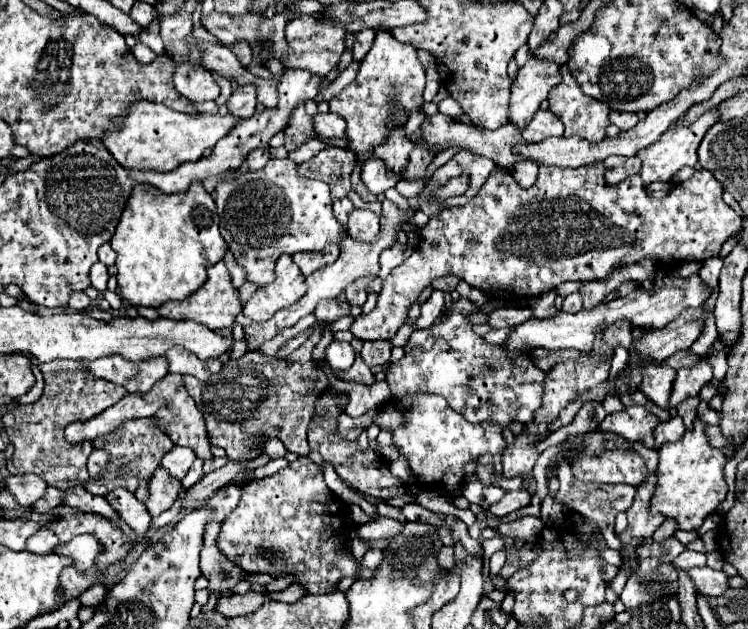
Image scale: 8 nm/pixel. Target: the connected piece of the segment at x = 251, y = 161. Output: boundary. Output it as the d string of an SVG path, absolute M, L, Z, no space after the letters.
M256 148L248 154L248 170L260 170L270 160L270 148Z

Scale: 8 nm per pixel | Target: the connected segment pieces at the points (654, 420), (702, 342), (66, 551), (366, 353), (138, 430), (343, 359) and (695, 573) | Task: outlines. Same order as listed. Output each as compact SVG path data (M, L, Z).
M628 406L622 412L612 412L608 414L602 424L600 430L608 430L608 432L616 432L620 436L624 436L630 442L642 442L646 444L646 448L654 448L654 428L658 424L658 416L650 414L646 408L642 406Z
M711 313L706 321L705 327L694 342L694 344L688 349L689 351L696 353L698 355L705 355L712 349L712 344L717 338L717 329L715 324L715 317Z
M82 534L72 538L68 546L58 546L56 554L72 558L74 562L78 562L78 570L84 572L94 566L94 558L96 554L100 554L100 544L96 542L96 538L90 538L90 534Z
M386 340L382 342L366 342L362 346L362 352L360 352L360 358L372 368L372 366L380 366L380 364L386 364L390 360L390 350L392 350L392 344L388 344Z
M142 418L142 420L132 420L124 422L124 426L116 428L110 434L102 434L92 440L94 450L106 450L108 452L108 466L106 470L96 476L88 478L82 486L98 496L108 494L112 488L124 488L134 492L140 480L150 480L154 470L160 466L160 458L174 446L172 440L156 426L156 418Z
M332 342L326 348L324 360L334 370L348 370L354 364L354 356L356 354L348 342Z
M708 566L704 568L690 568L686 570L688 578L692 578L696 592L706 596L722 596L722 592L728 588L728 576L724 572L716 572Z

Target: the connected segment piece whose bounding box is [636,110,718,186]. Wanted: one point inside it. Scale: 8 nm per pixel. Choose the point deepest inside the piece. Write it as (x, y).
(677, 148)

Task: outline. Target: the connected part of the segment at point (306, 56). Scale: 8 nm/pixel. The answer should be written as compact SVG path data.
M300 16L300 18L292 20L286 26L286 42L288 42L288 52L286 52L282 64L286 68L306 68L318 76L326 76L336 66L336 62L340 60L340 56L346 48L342 26L316 22L316 18L312 18L312 16Z

